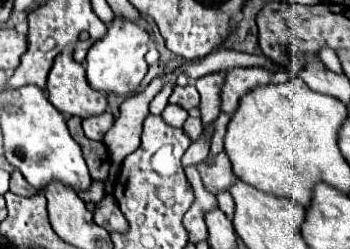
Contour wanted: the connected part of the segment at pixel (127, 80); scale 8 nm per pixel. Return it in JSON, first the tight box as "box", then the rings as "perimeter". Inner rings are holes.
{"box":[87,17,149,95],"perimeter":[[[115,17],[113,23],[107,25],[107,35],[103,39],[99,39],[87,53],[87,81],[95,91],[101,93],[115,93],[115,95],[129,95],[135,93],[135,89],[139,87],[139,83],[143,81],[143,77],[147,75],[147,61],[145,61],[145,53],[147,53],[147,45],[149,45],[149,33],[139,27],[133,21]]]}

